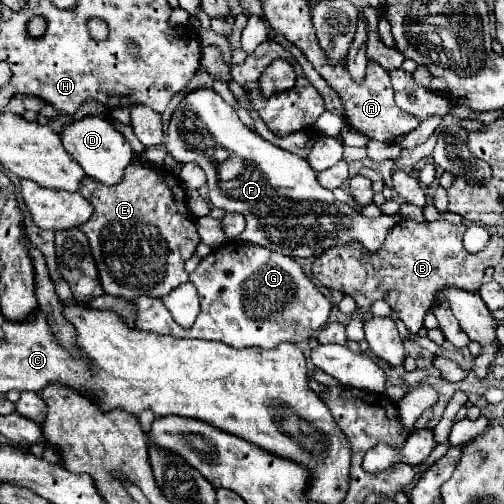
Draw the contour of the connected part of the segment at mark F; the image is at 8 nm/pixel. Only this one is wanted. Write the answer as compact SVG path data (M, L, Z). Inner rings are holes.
M196 89L180 101L168 125L166 151L180 163L192 161L204 169L214 207L246 217L242 241L294 259L320 257L332 245L350 243L360 243L376 253L394 225L390 215L368 219L350 205L336 201L332 191L318 183L304 157L280 149L248 129L214 89Z

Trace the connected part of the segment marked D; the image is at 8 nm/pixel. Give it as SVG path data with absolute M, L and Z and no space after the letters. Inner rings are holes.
M86 115L80 121L72 121L66 123L60 131L60 139L64 149L80 163L80 167L84 169L86 175L98 179L100 183L106 185L114 185L122 179L124 167L132 161L134 151L132 147L126 143L126 139L114 129L114 125L104 119L104 117L96 117L96 115Z

